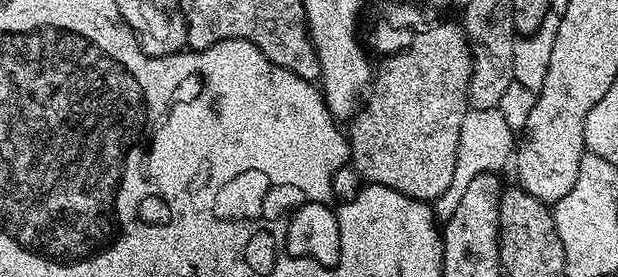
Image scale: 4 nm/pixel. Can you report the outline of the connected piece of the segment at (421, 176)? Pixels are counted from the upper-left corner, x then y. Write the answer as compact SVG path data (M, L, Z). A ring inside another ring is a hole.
M441 22L422 34L420 31L410 48L382 57L380 61L377 79L374 82L372 79L363 105L348 123L349 130L347 126L351 166L365 177L366 183L395 188L409 198L433 204L450 187L456 170L460 125L471 109L469 81L473 71L473 55L466 27L457 22Z

